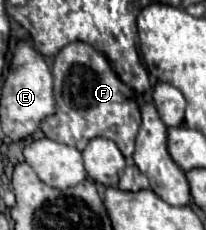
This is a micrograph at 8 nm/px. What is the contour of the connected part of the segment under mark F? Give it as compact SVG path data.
M86 42L64 46L52 66L56 114L42 122L42 132L56 142L84 150L92 138L108 138L116 142L126 162L132 164L134 140L140 128L140 108L134 90L126 86L112 70L108 58Z

